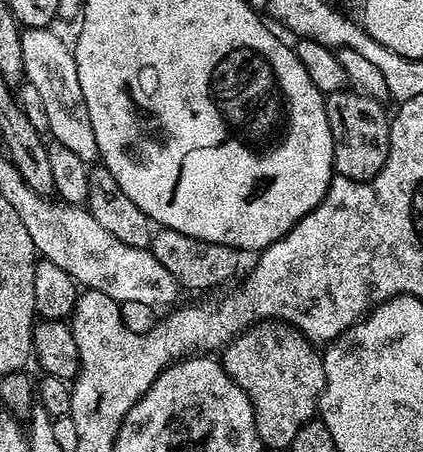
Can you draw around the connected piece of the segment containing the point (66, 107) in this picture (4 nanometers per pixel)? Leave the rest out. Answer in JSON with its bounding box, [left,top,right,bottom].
[21,27,98,161]

